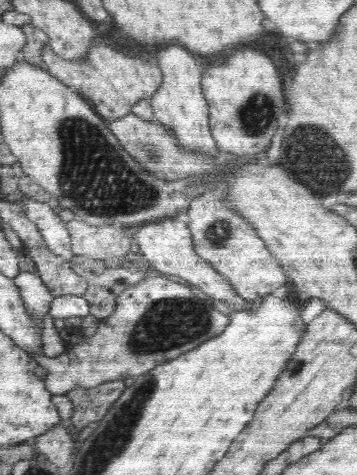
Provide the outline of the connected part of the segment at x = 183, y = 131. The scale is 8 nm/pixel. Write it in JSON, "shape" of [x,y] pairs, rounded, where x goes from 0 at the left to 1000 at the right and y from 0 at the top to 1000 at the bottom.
{"shape":[[[476,93],[476,97],[465,97],[465,101],[454,101],[454,105],[443,109],[434,131],[440,139],[448,141],[457,162],[440,192],[431,192],[423,202],[431,253],[471,267],[487,284],[499,286],[499,299],[515,307],[515,312],[510,312],[515,318],[602,326],[613,316],[605,295],[599,295],[591,280],[585,263],[585,223],[566,194],[566,131],[560,131],[560,122],[538,118],[527,105],[515,105],[515,101],[499,97],[499,93]]]}

